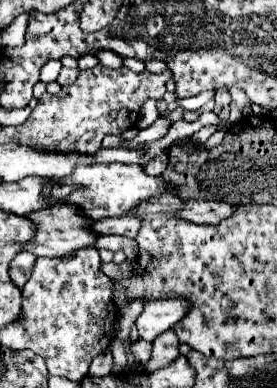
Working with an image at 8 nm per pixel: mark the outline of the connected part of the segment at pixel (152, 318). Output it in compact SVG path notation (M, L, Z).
M185 296L149 300L145 304L145 310L135 322L139 330L139 338L153 342L159 334L171 330L177 322L181 322L191 308L193 308L193 302Z

